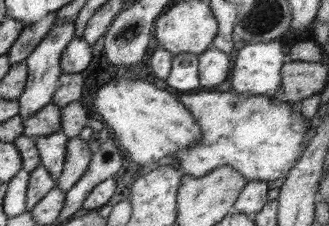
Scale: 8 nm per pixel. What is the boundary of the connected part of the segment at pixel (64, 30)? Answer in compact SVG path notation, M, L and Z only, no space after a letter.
M73 21L55 24L47 33L47 36L44 36L43 42L35 48L34 53L26 58L25 62L28 66L29 76L23 94L18 98L18 103L20 104L19 112L22 118L33 116L35 112L52 103L58 78L63 73L60 67L60 58L69 42L76 38L75 31L76 26Z

